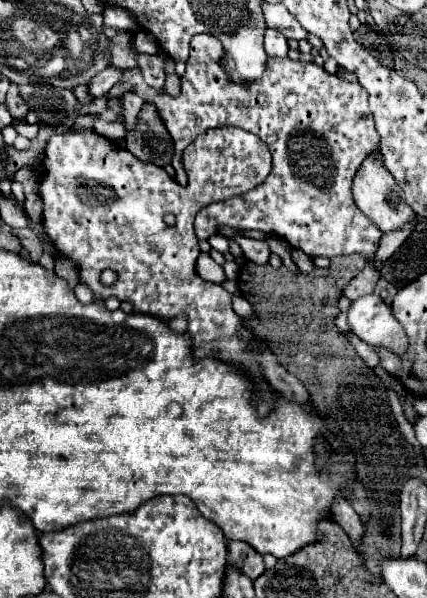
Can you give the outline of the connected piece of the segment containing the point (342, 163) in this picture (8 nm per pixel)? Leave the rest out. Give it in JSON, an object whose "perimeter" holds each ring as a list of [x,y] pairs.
{"perimeter":[[[201,33],[191,39],[191,53],[187,59],[187,69],[181,77],[181,93],[177,97],[171,95],[157,95],[153,99],[161,121],[165,123],[171,139],[173,139],[173,159],[171,165],[175,169],[175,181],[185,185],[187,175],[181,163],[183,149],[207,129],[213,127],[239,127],[243,131],[255,133],[263,143],[267,143],[271,151],[271,173],[269,177],[251,191],[231,197],[225,201],[215,201],[203,207],[195,217],[195,235],[197,239],[209,239],[217,235],[219,225],[229,225],[235,231],[239,229],[255,229],[263,233],[275,233],[283,237],[291,247],[301,249],[309,257],[327,257],[333,259],[337,255],[353,255],[361,253],[365,259],[373,259],[381,231],[379,227],[365,217],[353,197],[351,197],[351,183],[353,177],[363,163],[363,159],[379,147],[379,135],[373,125],[373,115],[369,111],[367,93],[359,83],[349,83],[339,79],[337,75],[327,73],[323,67],[307,61],[291,61],[269,57],[267,69],[261,79],[253,79],[249,83],[235,83],[229,79],[229,73],[223,71],[223,47],[221,41],[213,35]]]}

